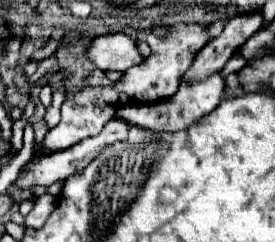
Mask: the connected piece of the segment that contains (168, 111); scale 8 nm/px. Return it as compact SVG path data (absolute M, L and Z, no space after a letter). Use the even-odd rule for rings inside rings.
M215 74L207 80L201 80L201 82L181 84L177 94L173 94L171 98L165 98L165 100L159 100L153 104L125 104L125 106L117 108L115 116L127 120L129 124L143 124L143 126L157 130L157 132L175 134L179 130L187 130L195 122L201 122L211 110L217 108L217 104L223 98L223 84L225 84L225 80L219 74Z

